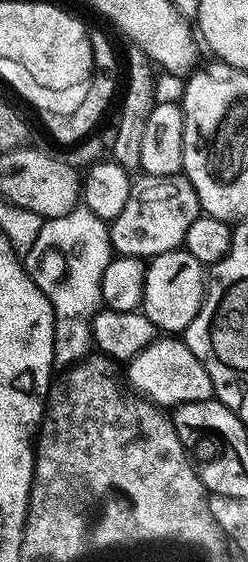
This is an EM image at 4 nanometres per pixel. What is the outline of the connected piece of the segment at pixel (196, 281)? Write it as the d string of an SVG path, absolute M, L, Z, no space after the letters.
M184 248L168 250L162 254L156 254L154 258L148 259L145 267L145 300L143 313L153 322L158 331L169 336L180 335L195 320L195 316L201 307L201 301L205 299L205 283L207 281L207 270L202 262L195 260L191 252Z

